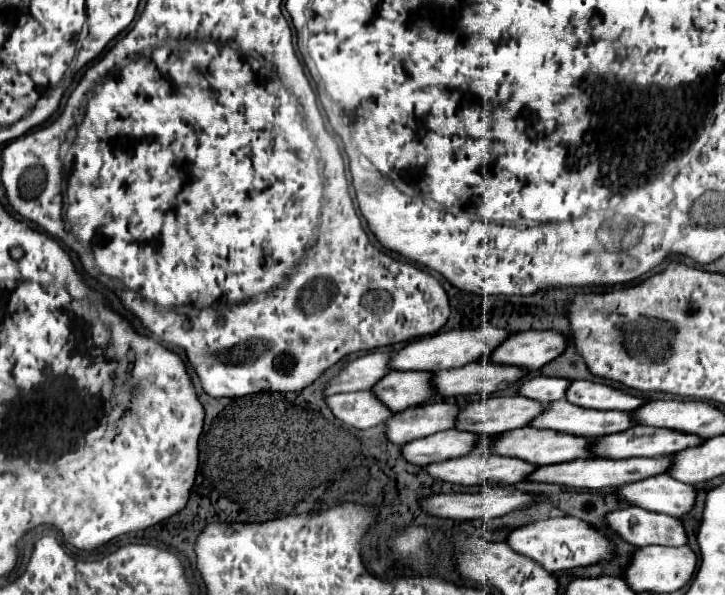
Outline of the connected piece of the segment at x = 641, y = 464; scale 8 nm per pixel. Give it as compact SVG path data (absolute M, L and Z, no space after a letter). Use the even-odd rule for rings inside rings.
M655 457L655 459L577 459L569 463L559 463L559 465L543 465L537 469L529 481L539 481L539 483L557 483L557 485L567 485L567 487L587 487L587 489L605 489L605 487L623 487L635 481L643 481L647 477L663 475L671 467L671 457Z

